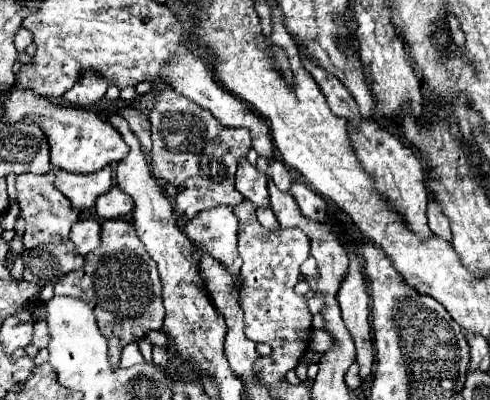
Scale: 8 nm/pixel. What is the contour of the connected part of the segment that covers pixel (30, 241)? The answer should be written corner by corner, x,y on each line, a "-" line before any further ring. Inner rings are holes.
47,173
47,175
21,174
16,177
16,190
17,203
21,207
21,217
27,223
27,231
23,235
25,249
33,249
43,243
59,245
69,239
71,225
79,219
81,213
75,213
75,209
71,209
71,201
67,201
67,197
59,189
55,189
53,173
-
53,209
63,209
63,211
52,211

